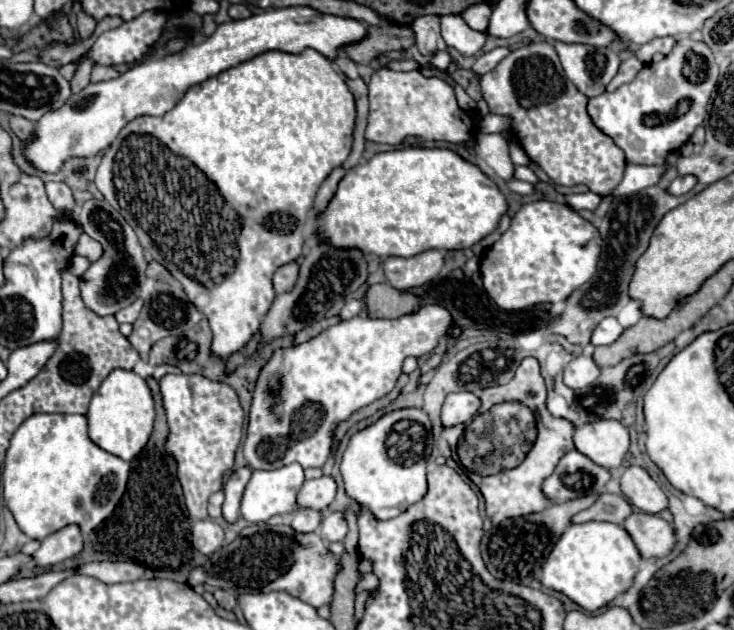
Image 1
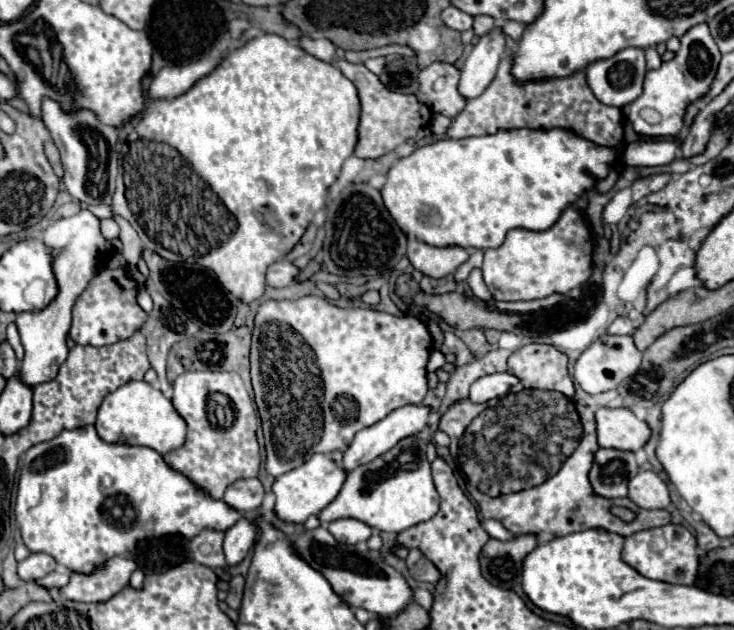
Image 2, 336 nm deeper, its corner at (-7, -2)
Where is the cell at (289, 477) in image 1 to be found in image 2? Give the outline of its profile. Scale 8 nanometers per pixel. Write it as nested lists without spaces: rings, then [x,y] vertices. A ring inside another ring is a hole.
[[[315,454],[309,462],[303,466],[279,476],[273,484],[273,492],[277,496],[275,512],[285,522],[305,522],[311,514],[319,514],[341,490],[343,482],[347,478],[347,472],[343,466],[333,462],[327,454]]]

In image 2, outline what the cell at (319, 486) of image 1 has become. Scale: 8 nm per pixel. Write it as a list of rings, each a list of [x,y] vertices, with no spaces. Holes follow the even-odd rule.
[[[407,404],[403,408],[397,408],[393,412],[389,412],[383,420],[379,420],[377,424],[361,430],[355,434],[355,440],[353,444],[349,446],[349,450],[345,450],[345,456],[343,456],[343,468],[347,472],[355,470],[357,466],[363,466],[371,460],[375,460],[377,456],[385,454],[387,450],[391,450],[399,440],[407,438],[407,436],[415,436],[419,434],[425,426],[427,426],[427,418],[431,414],[431,406],[425,406],[425,404]]]

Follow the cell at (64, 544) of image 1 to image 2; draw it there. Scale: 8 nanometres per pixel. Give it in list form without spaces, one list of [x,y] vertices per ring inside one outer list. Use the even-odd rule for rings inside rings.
[[[43,552],[29,554],[23,562],[19,562],[17,576],[21,580],[25,580],[25,582],[29,582],[29,580],[41,580],[43,576],[51,574],[55,568],[57,568],[57,564],[55,564],[55,560],[49,554],[43,554]]]

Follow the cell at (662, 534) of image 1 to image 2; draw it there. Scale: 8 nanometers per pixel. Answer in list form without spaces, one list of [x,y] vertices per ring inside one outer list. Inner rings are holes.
[[[667,524],[661,528],[637,532],[635,536],[627,536],[621,556],[631,568],[635,568],[645,578],[661,580],[669,584],[693,584],[699,570],[695,538],[685,526],[677,526],[677,524]]]

